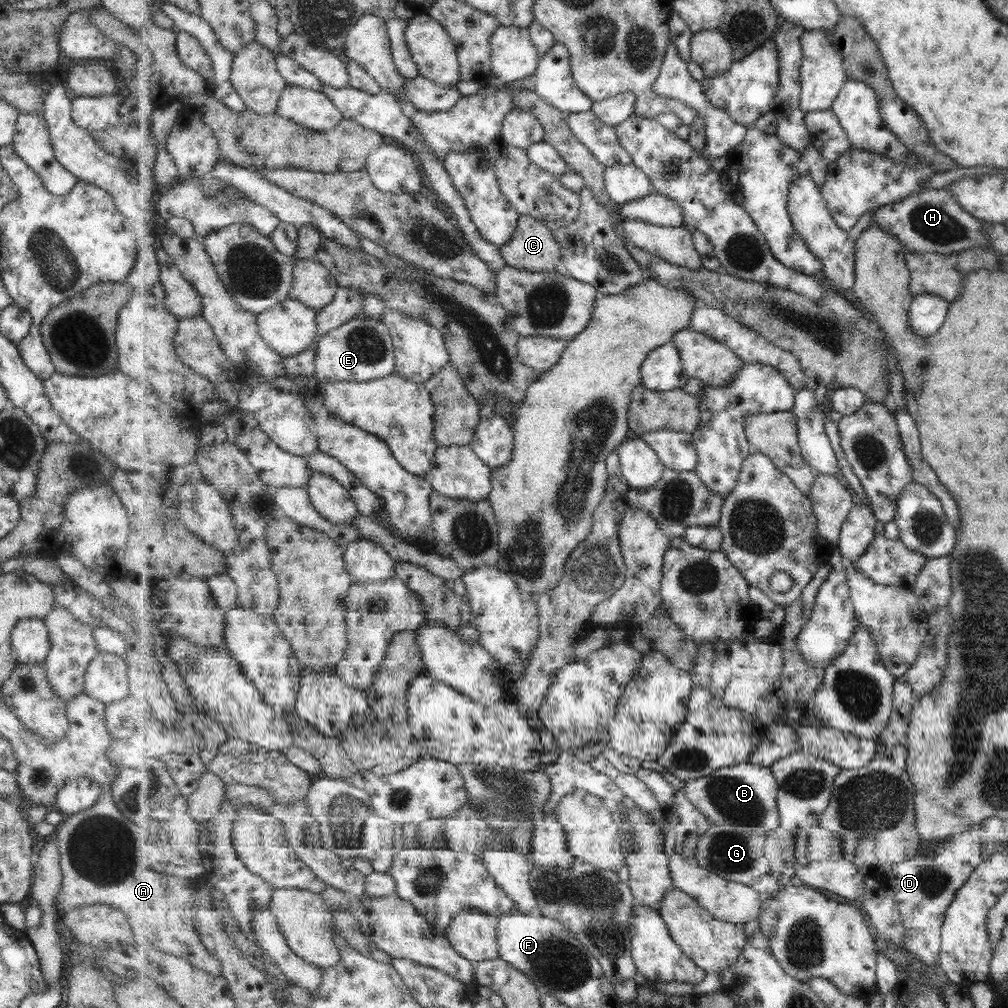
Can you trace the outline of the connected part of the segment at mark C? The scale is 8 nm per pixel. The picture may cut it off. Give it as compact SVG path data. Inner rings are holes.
M520 215L513 238L507 244L501 246L500 249L507 265L517 269L555 274L557 273L557 264L563 262L562 248L556 239L555 232L534 216Z

